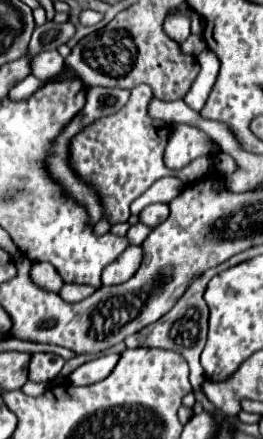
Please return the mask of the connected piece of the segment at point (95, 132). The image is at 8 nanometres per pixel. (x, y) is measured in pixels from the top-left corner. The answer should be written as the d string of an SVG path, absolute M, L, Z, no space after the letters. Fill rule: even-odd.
M136 85L130 101L118 113L96 119L70 139L70 167L86 185L96 185L96 193L100 193L100 201L104 201L104 217L110 225L126 223L132 201L140 197L154 181L174 173L184 185L192 185L204 177L206 171L210 171L210 157L198 157L190 163L190 167L182 169L168 169L164 165L162 157L170 127L148 117L146 105L150 99L152 89L148 85Z

